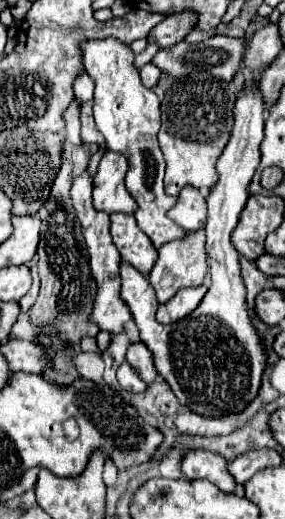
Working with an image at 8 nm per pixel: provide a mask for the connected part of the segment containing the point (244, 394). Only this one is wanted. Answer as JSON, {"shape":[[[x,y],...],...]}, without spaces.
{"shape":[[[247,85],[243,87],[243,91],[237,95],[237,101],[233,105],[233,117],[235,117],[235,125],[229,137],[229,143],[225,145],[221,157],[217,159],[217,173],[219,173],[219,181],[217,185],[211,189],[209,197],[207,197],[207,225],[205,225],[205,233],[207,233],[207,253],[209,253],[209,269],[211,269],[211,287],[207,291],[207,295],[203,297],[203,301],[199,303],[199,307],[169,325],[161,325],[155,321],[155,311],[157,311],[157,297],[155,291],[151,289],[149,281],[145,275],[141,275],[135,267],[131,267],[129,263],[121,261],[119,265],[119,277],[121,277],[121,299],[127,301],[127,307],[141,331],[141,341],[153,351],[155,357],[155,367],[157,373],[167,379],[167,383],[171,385],[173,393],[179,397],[179,401],[183,405],[187,405],[191,411],[203,415],[203,417],[223,417],[229,413],[239,413],[249,401],[255,399],[257,391],[259,391],[259,383],[261,383],[261,375],[265,371],[265,351],[261,347],[261,339],[255,331],[255,327],[249,321],[247,315],[247,305],[245,305],[245,285],[239,277],[239,253],[237,249],[231,245],[231,231],[235,229],[239,215],[247,203],[249,197],[249,183],[253,179],[253,173],[259,165],[261,153],[259,153],[259,145],[263,141],[263,119],[265,115],[265,103],[263,97],[257,89],[257,85]]]}

